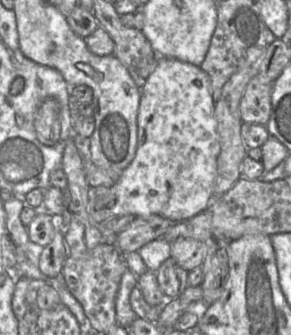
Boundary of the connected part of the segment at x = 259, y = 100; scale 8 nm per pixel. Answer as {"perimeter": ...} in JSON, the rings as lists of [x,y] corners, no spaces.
{"perimeter":[[[254,74],[240,100],[239,113],[243,123],[266,126],[271,114],[273,84]]]}

